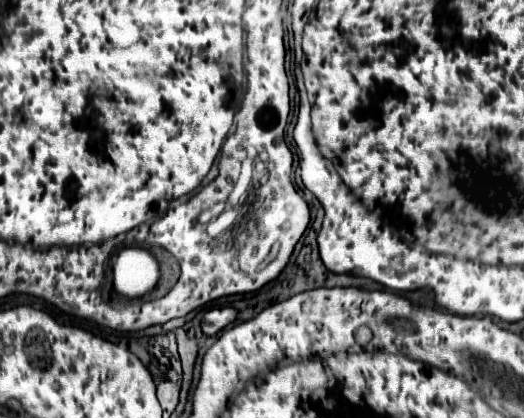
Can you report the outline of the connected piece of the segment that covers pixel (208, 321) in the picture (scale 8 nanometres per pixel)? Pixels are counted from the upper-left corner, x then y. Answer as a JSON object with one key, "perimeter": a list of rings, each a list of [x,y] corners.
{"perimeter":[[[214,308],[204,314],[202,318],[202,332],[206,336],[216,336],[222,332],[230,322],[234,322],[236,310],[234,308]]]}

